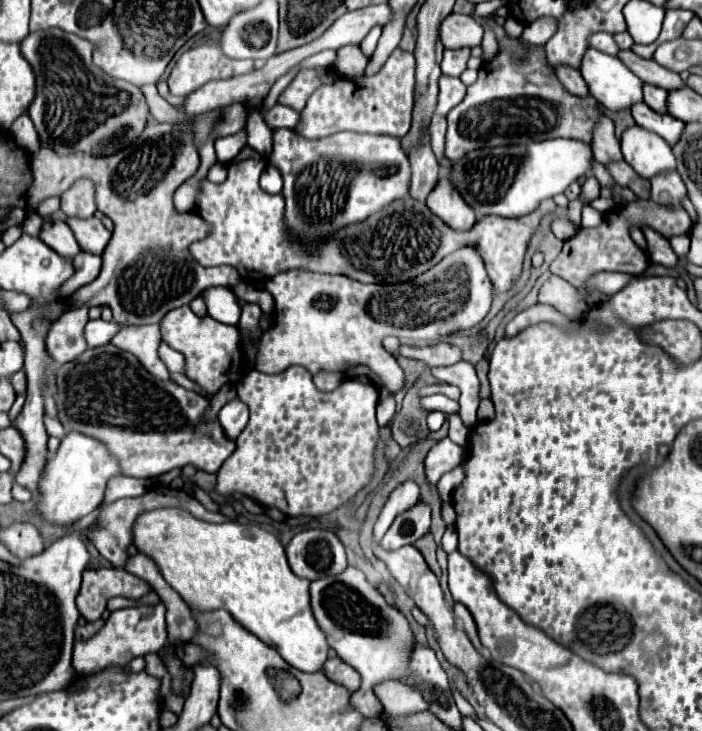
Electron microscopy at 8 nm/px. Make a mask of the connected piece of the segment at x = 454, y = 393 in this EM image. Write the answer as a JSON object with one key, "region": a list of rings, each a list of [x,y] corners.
{"region":[[[436,384],[436,386],[424,386],[422,390],[420,390],[420,396],[422,394],[436,394],[436,392],[440,392],[440,394],[444,394],[444,396],[448,396],[448,398],[452,398],[452,400],[458,400],[460,398],[460,390],[456,388],[456,386],[440,386],[440,384]]]}

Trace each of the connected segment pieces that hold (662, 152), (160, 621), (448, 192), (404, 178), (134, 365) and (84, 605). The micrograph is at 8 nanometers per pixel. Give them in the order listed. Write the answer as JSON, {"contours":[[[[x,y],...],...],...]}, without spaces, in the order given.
{"contours":[[[[632,126],[624,130],[620,142],[624,160],[638,170],[642,178],[652,178],[664,170],[676,170],[672,148],[664,138],[658,138],[658,134],[650,134],[650,130],[646,132],[640,126]]],[[[162,602],[158,606],[122,608],[112,612],[102,630],[94,638],[74,644],[74,656],[72,656],[74,670],[80,676],[92,676],[110,666],[126,666],[132,658],[146,656],[150,652],[160,652],[168,642],[164,612],[166,608]]],[[[446,176],[438,180],[438,186],[434,186],[430,198],[426,198],[426,204],[454,230],[468,230],[476,222],[474,210],[470,210],[470,206],[462,202],[462,194],[458,194],[458,190],[450,186],[450,178]]],[[[278,128],[274,130],[274,150],[270,154],[270,164],[274,164],[284,178],[282,196],[286,200],[286,226],[296,238],[306,244],[320,242],[324,234],[368,218],[370,214],[388,206],[394,198],[406,196],[410,186],[410,162],[406,152],[402,150],[400,140],[382,134],[338,132],[320,140],[306,140],[292,130]]],[[[116,346],[90,348],[82,352],[74,362],[62,364],[56,370],[56,410],[58,420],[68,432],[80,432],[90,438],[98,438],[122,466],[124,476],[134,478],[156,478],[170,472],[172,468],[182,468],[194,464],[204,472],[218,472],[222,462],[236,450],[236,444],[228,440],[218,424],[218,420],[202,422],[202,414],[208,406],[208,400],[192,390],[184,390],[176,382],[162,382],[148,374],[144,366],[128,352],[118,350]]],[[[98,568],[98,570],[84,570],[82,574],[82,588],[76,598],[76,606],[80,614],[94,622],[101,618],[106,610],[106,602],[112,596],[124,596],[138,600],[150,592],[150,584],[140,580],[134,574],[128,574],[122,568]]]]}

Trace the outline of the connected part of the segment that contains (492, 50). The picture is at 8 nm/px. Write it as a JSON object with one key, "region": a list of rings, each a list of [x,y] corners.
{"region":[[[480,22],[484,28],[484,38],[482,38],[482,48],[484,48],[484,60],[492,60],[498,52],[498,40],[494,38],[494,30],[486,26],[486,22]]]}

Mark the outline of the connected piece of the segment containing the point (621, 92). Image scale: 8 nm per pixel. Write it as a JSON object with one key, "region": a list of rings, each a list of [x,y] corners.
{"region":[[[588,48],[582,66],[588,92],[608,110],[624,110],[642,102],[642,80],[616,56]]]}

